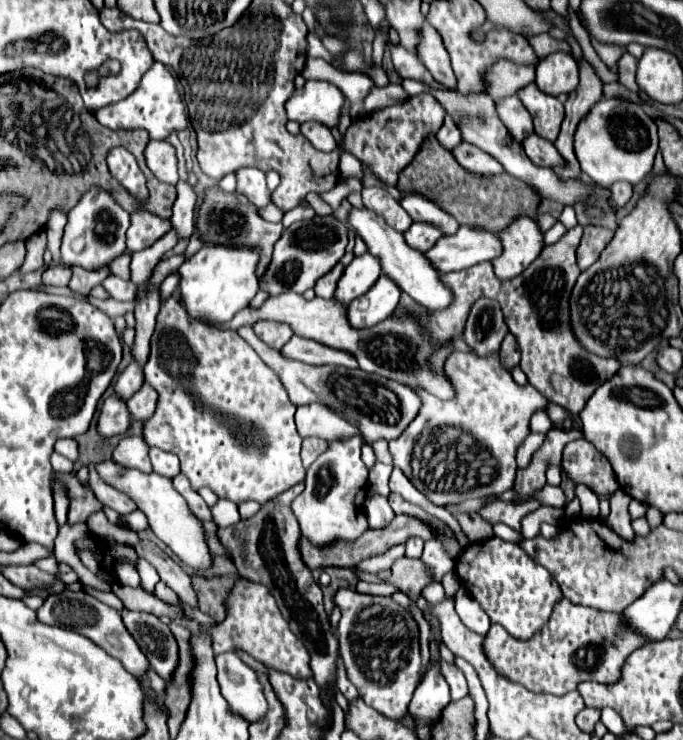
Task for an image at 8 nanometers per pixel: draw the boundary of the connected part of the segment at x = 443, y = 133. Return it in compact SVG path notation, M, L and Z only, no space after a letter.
M446 114L444 122L442 122L442 128L436 132L436 138L444 148L450 148L450 150L456 148L456 144L462 142L462 132L460 132L460 128L458 128L458 124L452 116Z

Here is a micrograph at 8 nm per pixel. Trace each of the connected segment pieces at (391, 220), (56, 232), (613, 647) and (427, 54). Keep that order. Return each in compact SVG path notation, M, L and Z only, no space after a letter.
M382 186L362 188L362 200L366 208L372 208L376 214L380 214L386 220L388 226L392 226L398 232L404 232L412 224L408 212L404 212L400 202L394 200Z
M54 208L52 214L50 214L50 220L48 220L48 224L45 226L48 240L46 248L52 252L54 262L60 262L62 260L62 256L60 256L60 245L64 232L64 224L66 224L66 214L62 214L58 208Z
M564 598L554 606L548 624L526 642L512 638L502 626L492 624L484 640L484 652L488 662L496 666L496 672L504 678L520 682L532 692L564 696L566 692L576 690L576 686L584 680L604 684L616 682L628 654L642 644L644 640L638 634L624 628L620 614L576 606Z
M426 8L422 10L422 16L424 16L424 24L420 28L420 42L416 46L416 56L438 82L446 84L448 88L454 88L456 78L450 66L450 56L444 48L444 42L440 40L440 34L434 28L430 28L426 20Z

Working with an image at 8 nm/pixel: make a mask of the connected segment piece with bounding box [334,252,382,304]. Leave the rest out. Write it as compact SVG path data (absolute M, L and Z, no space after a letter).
M364 254L360 258L354 258L342 278L340 284L336 286L334 298L338 304L350 304L354 298L362 296L364 292L368 292L368 288L378 280L378 276L382 274L380 262L372 256L372 254Z

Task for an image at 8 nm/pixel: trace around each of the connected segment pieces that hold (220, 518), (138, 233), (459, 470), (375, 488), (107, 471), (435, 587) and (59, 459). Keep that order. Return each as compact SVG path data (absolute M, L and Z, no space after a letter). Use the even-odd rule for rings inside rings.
M218 500L210 510L212 510L212 516L214 516L214 522L220 528L226 528L226 526L232 526L232 524L240 522L238 506L232 504L230 500Z
M138 208L130 214L130 228L128 228L128 250L138 252L150 248L156 240L160 240L166 232L172 230L170 220L160 220L160 216L152 216L152 212Z
M452 352L446 360L446 364L444 364L444 372L446 372L446 378L450 380L450 384L454 386L454 392L456 392L454 398L452 400L440 400L440 398L432 396L430 392L424 392L424 388L412 388L412 390L416 390L416 396L420 396L422 406L420 406L420 412L416 414L416 418L412 420L412 424L408 424L408 428L396 440L388 442L388 450L392 454L392 464L396 468L400 468L408 476L408 480L424 496L428 496L434 504L442 504L442 506L460 504L460 502L464 502L464 498L482 498L482 496L492 496L492 494L502 494L506 490L512 490L512 484L516 480L516 470L518 470L516 450L520 448L520 444L530 434L532 412L538 410L540 406L544 406L546 398L530 384L518 386L512 380L510 372L500 366L498 354L488 356L488 358L476 358L474 354L468 354L468 352ZM438 426L450 426L450 428L458 428L458 430L474 430L474 450L472 452L456 452L454 466L450 466L450 470L444 472L442 476L436 476L436 464L430 466L430 470L416 470L412 466L414 448L416 448L420 434L426 428L438 428Z
M376 462L376 466L370 470L370 490L380 496L388 496L390 494L390 488L388 488L390 472L392 472L392 466Z
M112 460L108 462L100 462L95 466L96 472L114 488L122 490L124 494L128 494L138 508L146 514L152 532L192 570L208 570L214 564L214 558L210 554L208 542L206 542L206 532L200 520L196 520L196 516L192 516L192 510L188 508L186 500L176 492L176 488L172 486L172 480L168 480L166 476L160 474L142 474L138 470L124 470L118 464L114 464Z
M430 584L422 590L422 596L424 600L428 600L428 604L438 604L442 602L446 596L444 596L444 588L440 584Z
M56 452L52 454L50 462L52 462L52 468L54 468L54 472L74 472L74 464L72 464L70 460L66 460L64 456L56 454Z

